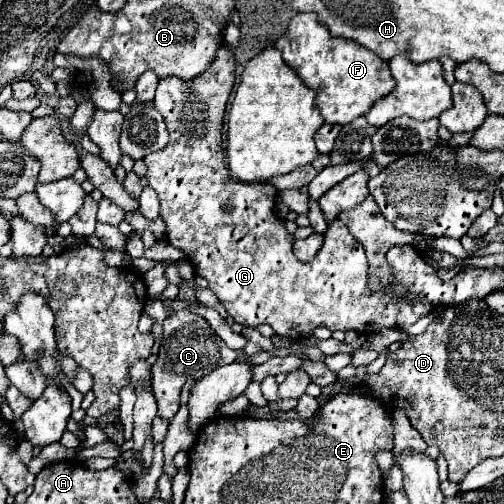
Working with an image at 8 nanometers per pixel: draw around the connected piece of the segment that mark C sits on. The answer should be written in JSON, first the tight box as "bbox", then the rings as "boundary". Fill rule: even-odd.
{"bbox":[151,311,265,419],"boundary":[[[189,311],[173,313],[171,317],[167,317],[163,321],[161,349],[159,349],[155,365],[151,367],[151,387],[153,387],[153,395],[157,399],[157,409],[159,409],[157,415],[171,419],[177,413],[179,393],[187,379],[207,375],[209,371],[213,371],[221,365],[233,363],[237,357],[252,356],[261,350],[265,349],[248,341],[243,351],[229,351],[229,347],[225,347],[225,343],[221,343],[221,339],[217,339],[217,335],[213,335],[213,329],[209,327],[209,323],[205,323],[203,317],[189,313]]]}

